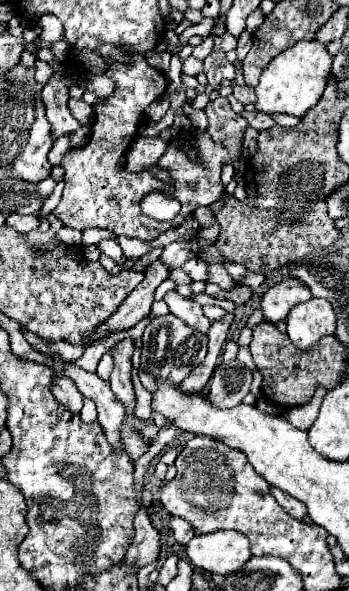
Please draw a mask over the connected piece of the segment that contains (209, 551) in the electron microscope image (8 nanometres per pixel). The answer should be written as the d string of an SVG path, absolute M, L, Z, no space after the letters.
M236 530L194 536L184 548L194 568L210 574L232 574L250 560L248 538Z

